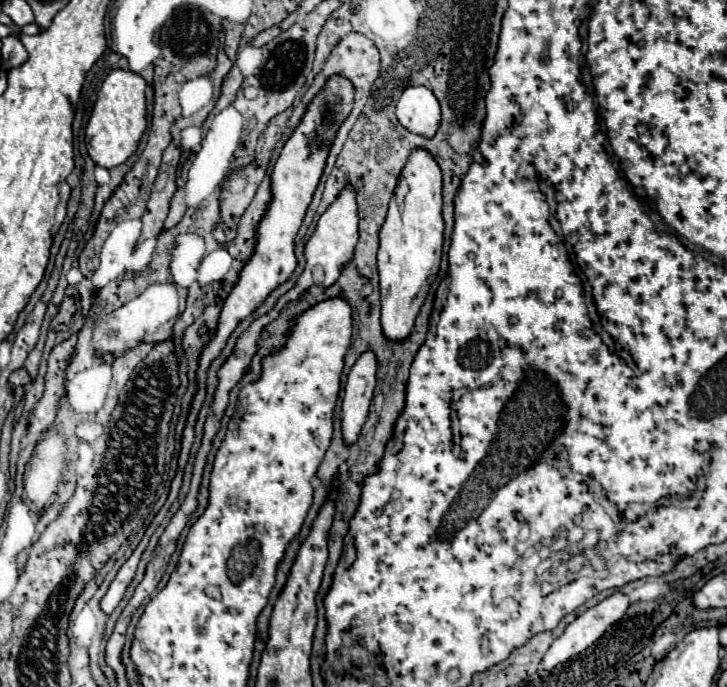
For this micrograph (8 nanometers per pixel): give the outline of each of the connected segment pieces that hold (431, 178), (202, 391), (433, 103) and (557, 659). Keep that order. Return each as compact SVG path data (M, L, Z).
M415 148L399 176L397 188L389 202L387 218L379 232L379 288L381 288L381 324L383 332L391 340L403 340L409 336L419 308L427 296L431 282L439 272L439 260L443 250L443 176L429 150Z
M331 78L331 82L327 82L327 86L323 86L323 90L319 90L319 94L315 94L315 98L305 108L297 128L287 138L287 142L285 142L285 146L283 146L283 150L281 150L281 154L279 154L279 158L277 158L277 162L273 166L273 172L271 172L271 202L267 204L267 210L265 210L263 218L259 220L259 224L255 228L255 250L253 250L251 258L245 262L233 290L229 292L229 296L223 302L215 334L211 336L211 340L203 346L203 350L199 354L199 366L197 366L196 372L198 390L193 398L183 431L177 473L171 482L168 498L149 525L149 528L145 530L139 546L133 550L133 554L127 558L127 562L119 568L117 576L113 578L113 582L111 582L109 590L107 590L107 594L101 598L99 606L101 606L101 610L105 614L111 614L117 608L117 604L121 602L121 598L125 594L125 588L129 586L129 582L135 576L135 568L139 564L141 552L145 550L151 534L154 533L155 528L158 528L170 506L178 497L182 486L184 468L195 438L196 421L206 397L207 368L209 368L211 360L223 350L229 334L235 330L239 320L249 316L269 296L269 292L275 286L279 286L281 282L285 282L289 278L289 274L297 266L297 260L295 260L295 254L293 254L295 234L297 234L297 230L301 226L305 210L307 210L307 206L309 206L309 202L313 198L313 192L315 192L317 184L319 184L319 178L323 174L323 168L325 168L325 162L327 162L327 156L329 156L329 150L331 150L331 144L333 144L335 136L337 136L337 130L343 124L343 120L347 118L347 114L351 114L353 102L355 102L355 86L351 86L351 82L347 82L347 78Z
M409 86L397 102L397 118L407 130L433 136L441 118L439 102L429 88Z
M615 592L615 594L611 594L609 598L605 598L603 602L599 602L597 606L593 606L593 608L585 610L583 614L579 614L579 616L565 628L565 632L551 644L551 648L547 650L547 654L545 654L545 658L543 658L545 670L551 670L553 666L563 664L563 662L569 660L571 656L583 652L585 648L589 648L591 644L595 644L613 624L617 624L617 622L625 616L625 612L627 612L629 606L631 606L629 596L623 594L623 592Z

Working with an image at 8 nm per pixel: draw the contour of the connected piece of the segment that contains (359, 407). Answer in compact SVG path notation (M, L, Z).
M371 350L363 352L355 366L349 372L343 398L343 440L353 444L359 436L359 430L369 414L369 402L373 398L377 374L377 358Z

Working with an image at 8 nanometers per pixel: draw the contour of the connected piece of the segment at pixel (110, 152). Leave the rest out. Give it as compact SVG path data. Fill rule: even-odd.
M111 70L109 76L103 80L101 90L97 94L97 102L85 128L85 146L97 166L115 168L137 150L137 144L147 128L145 88L145 80L131 70Z

